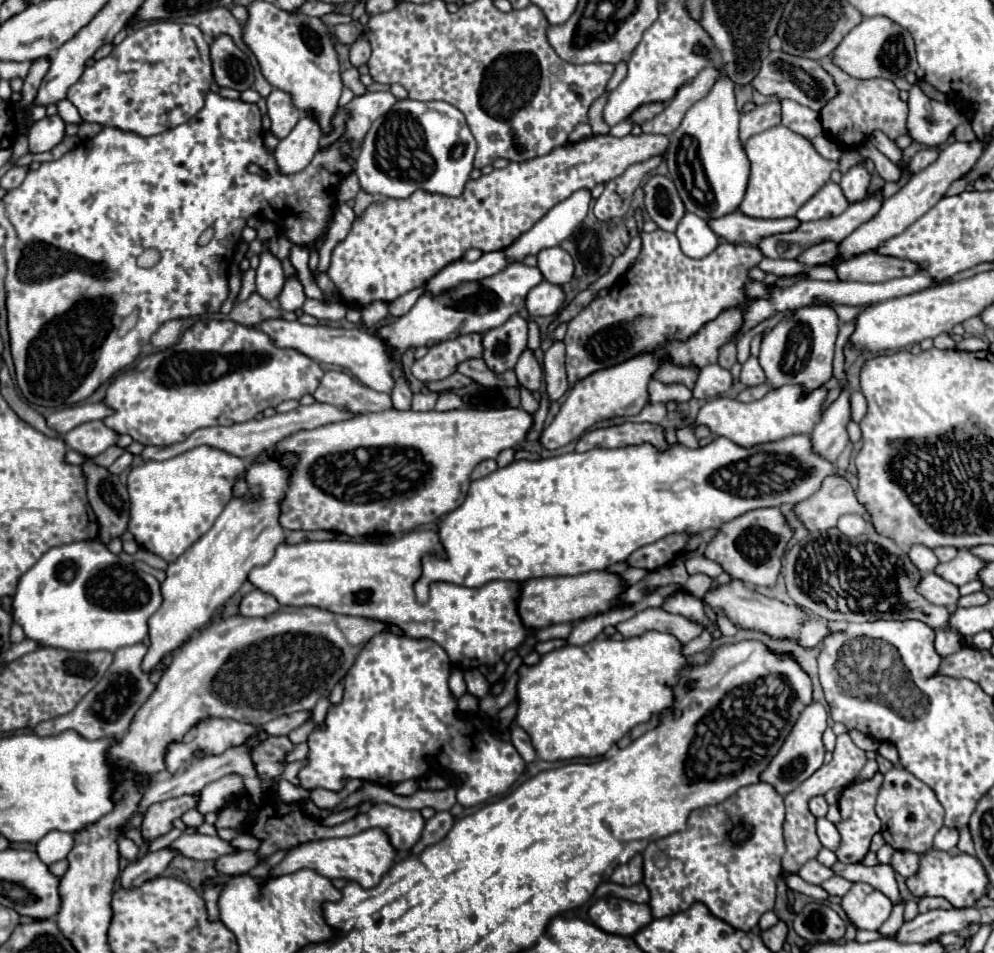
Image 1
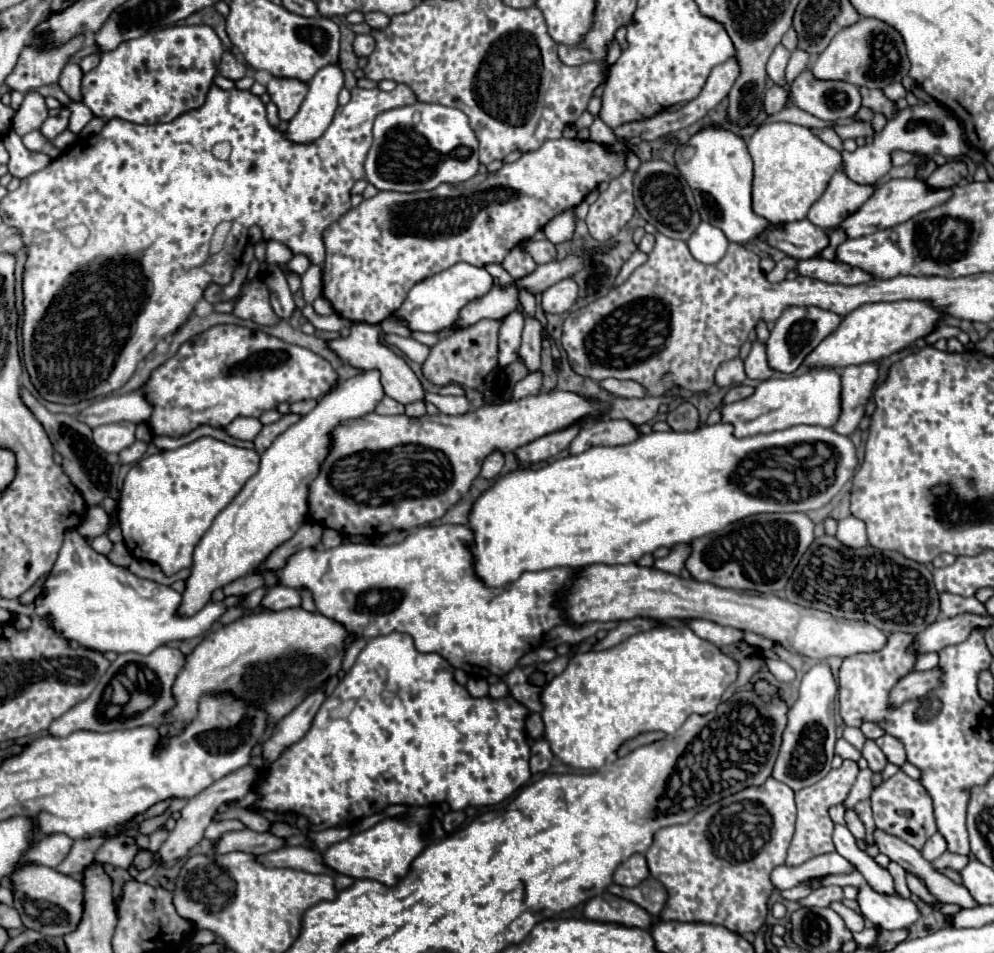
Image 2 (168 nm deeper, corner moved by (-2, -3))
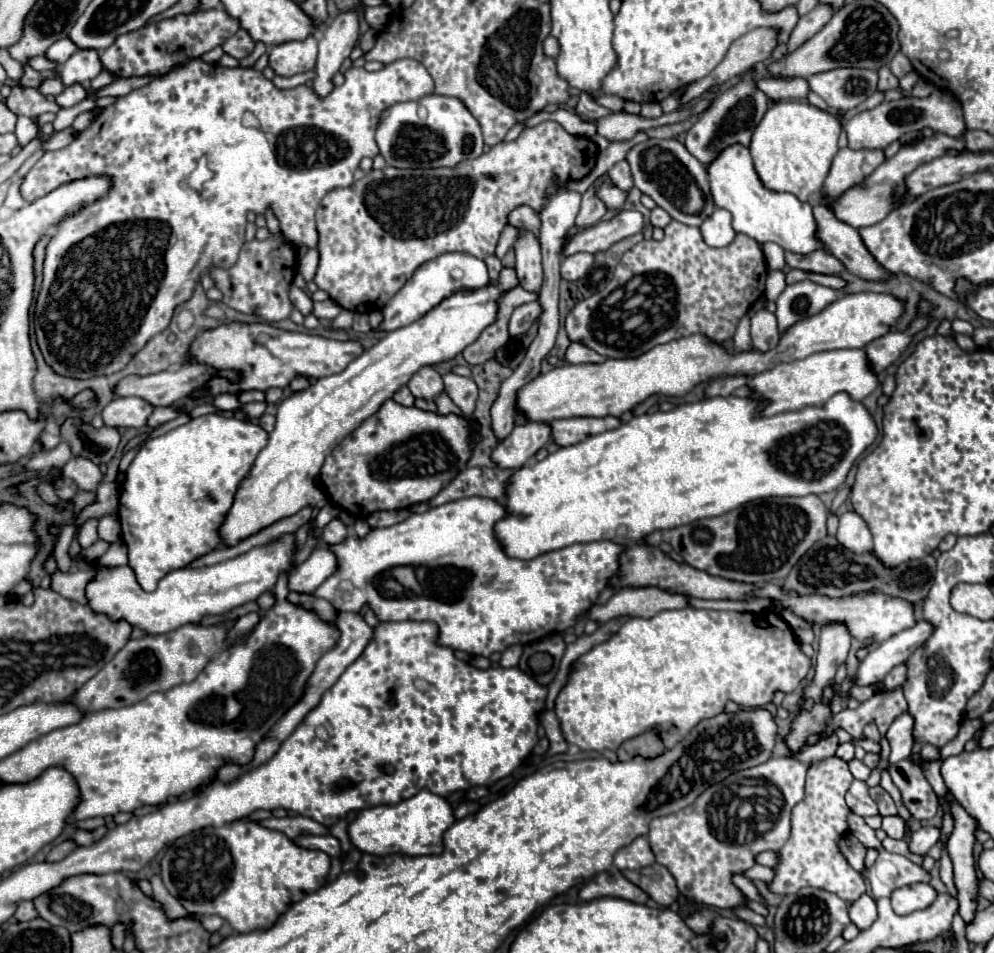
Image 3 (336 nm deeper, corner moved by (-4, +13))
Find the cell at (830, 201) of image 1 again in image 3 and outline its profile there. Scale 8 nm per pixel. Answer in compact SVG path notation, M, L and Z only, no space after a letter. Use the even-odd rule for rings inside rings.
M842 148L832 160L832 166L822 190L828 194L828 200L834 200L842 192L846 192L850 186L862 182L884 160L886 160L884 150Z

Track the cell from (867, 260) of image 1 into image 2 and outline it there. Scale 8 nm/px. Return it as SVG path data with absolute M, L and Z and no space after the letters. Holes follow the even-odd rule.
M810 258L810 260L800 260L798 274L816 278L822 282L836 282L836 284L862 284L870 282L874 276L870 272L862 272L860 268L850 268L848 264L836 262L836 260L822 260L822 258Z

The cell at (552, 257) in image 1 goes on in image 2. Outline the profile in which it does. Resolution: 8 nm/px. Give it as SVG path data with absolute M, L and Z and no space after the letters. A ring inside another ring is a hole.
M526 240L524 248L536 260L536 264L548 264L550 260L556 260L556 248L548 240L536 240L536 242Z

